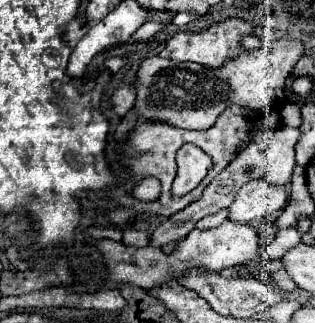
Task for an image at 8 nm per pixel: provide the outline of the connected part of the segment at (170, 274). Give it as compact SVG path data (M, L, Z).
M224 221L216 229L208 231L190 231L184 241L180 241L172 253L164 253L160 247L132 247L124 245L120 241L102 239L98 243L98 249L106 257L106 265L110 271L110 283L132 283L144 289L160 287L170 281L178 281L178 277L186 275L190 269L202 269L208 273L220 273L222 269L250 263L258 257L260 251L260 233L256 227L248 223L236 223L236 221Z

